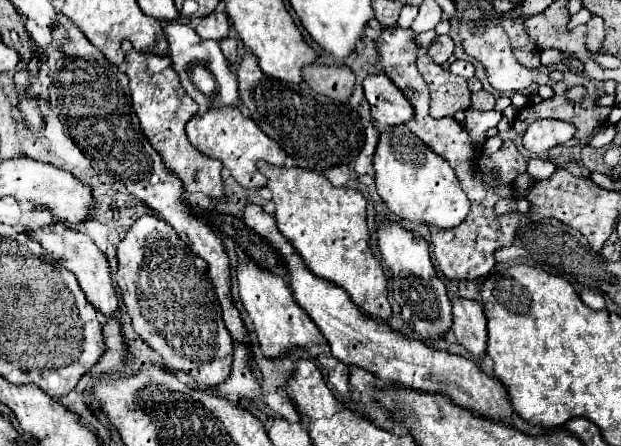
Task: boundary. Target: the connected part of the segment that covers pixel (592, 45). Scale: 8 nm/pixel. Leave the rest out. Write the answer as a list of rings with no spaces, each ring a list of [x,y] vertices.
[[[592,16],[590,22],[586,24],[586,30],[588,30],[586,48],[596,54],[600,50],[600,42],[604,40],[604,22],[602,22],[602,18],[600,16]]]

